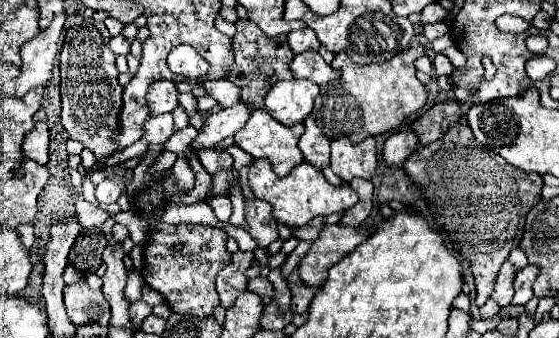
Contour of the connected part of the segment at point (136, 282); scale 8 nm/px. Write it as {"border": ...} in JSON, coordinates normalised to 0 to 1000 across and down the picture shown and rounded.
{"border":[[[236,796],[229,843],[225,843],[225,873],[229,873],[233,896],[240,896],[240,891],[247,891],[254,879],[254,849],[258,849],[258,825],[250,820],[250,802]]]}

